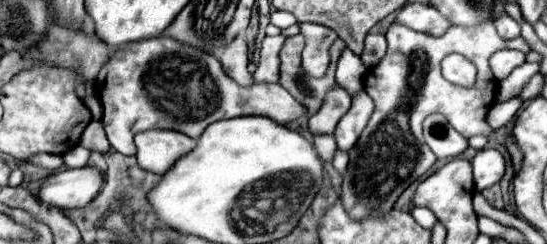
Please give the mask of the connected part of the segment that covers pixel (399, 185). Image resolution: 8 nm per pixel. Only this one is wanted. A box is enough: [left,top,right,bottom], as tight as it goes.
[341,22,530,220]

